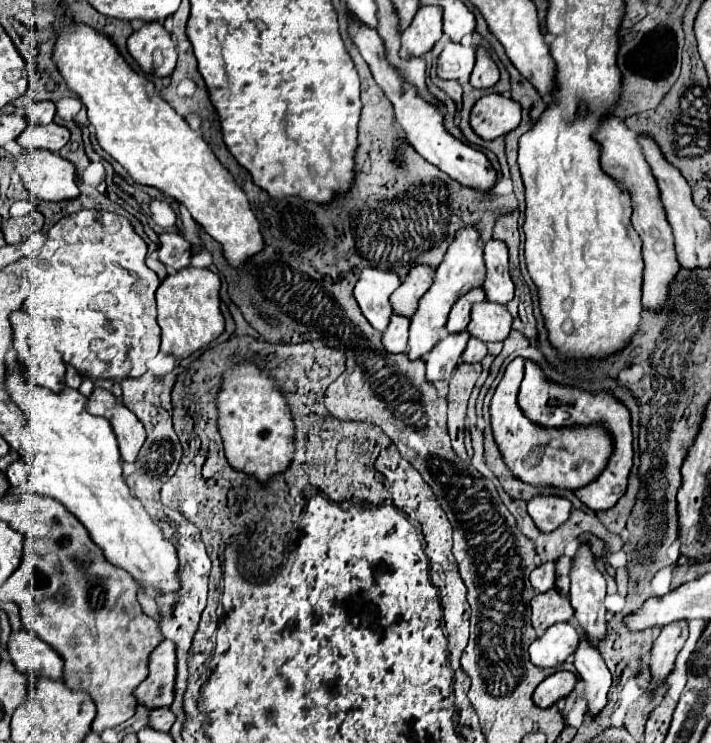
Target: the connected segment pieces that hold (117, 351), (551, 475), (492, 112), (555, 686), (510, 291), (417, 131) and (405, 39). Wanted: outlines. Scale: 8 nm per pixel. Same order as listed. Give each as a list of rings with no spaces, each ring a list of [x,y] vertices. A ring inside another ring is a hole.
[[[79,211],[73,215],[63,217],[57,225],[53,225],[47,231],[47,239],[41,247],[41,251],[37,251],[31,259],[35,261],[35,271],[41,271],[39,277],[39,289],[35,289],[35,293],[25,301],[23,309],[29,311],[37,311],[41,317],[47,319],[49,329],[51,329],[51,337],[55,339],[55,349],[61,353],[65,363],[71,363],[79,375],[91,377],[91,379],[125,379],[125,377],[141,377],[147,371],[147,361],[153,359],[159,353],[159,343],[161,343],[161,329],[157,325],[157,311],[155,311],[155,291],[159,287],[159,277],[145,265],[145,255],[147,255],[147,243],[133,231],[131,223],[115,213],[107,213],[107,211]]]
[[[515,357],[491,399],[491,427],[499,451],[513,471],[515,477],[527,483],[539,485],[555,485],[555,487],[571,487],[579,489],[589,485],[601,475],[601,471],[609,463],[609,455],[613,453],[613,435],[607,431],[603,423],[589,423],[587,427],[537,427],[531,419],[525,417],[521,407],[517,407],[517,391],[521,387],[525,371],[525,359]]]
[[[501,93],[481,97],[471,111],[471,127],[483,139],[497,139],[521,123],[521,105]]]
[[[559,669],[539,683],[539,687],[533,693],[533,701],[537,707],[549,707],[555,701],[559,701],[561,697],[569,695],[575,683],[577,683],[577,677],[571,671]]]
[[[491,239],[483,251],[487,277],[481,287],[487,293],[487,301],[507,305],[515,297],[515,285],[507,271],[507,245],[503,241]]]
[[[347,13],[347,23],[349,23],[349,35],[351,35],[353,43],[357,45],[359,53],[363,55],[363,59],[369,63],[371,73],[373,73],[373,79],[383,89],[385,97],[393,103],[393,107],[395,107],[395,119],[397,119],[399,127],[405,131],[405,137],[415,147],[415,151],[423,159],[427,159],[431,165],[439,167],[449,177],[453,177],[455,181],[459,181],[461,185],[471,187],[471,189],[477,189],[481,193],[491,191],[493,185],[495,185],[495,181],[497,181],[497,171],[493,169],[493,165],[489,163],[489,159],[481,151],[475,151],[473,147],[469,147],[463,141],[455,139],[445,129],[441,111],[435,109],[433,105],[429,105],[425,99],[421,99],[417,95],[417,91],[399,77],[399,73],[387,63],[383,41],[381,41],[381,37],[377,35],[375,29],[365,27],[365,23],[361,23],[357,17],[353,17],[349,13]]]
[[[425,5],[419,7],[411,25],[401,35],[401,51],[403,59],[425,55],[443,35],[441,31],[441,7]]]

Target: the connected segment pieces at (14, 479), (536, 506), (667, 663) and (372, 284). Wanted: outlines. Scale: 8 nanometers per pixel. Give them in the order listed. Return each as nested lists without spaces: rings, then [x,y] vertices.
[[[17,459],[15,463],[9,465],[7,481],[11,487],[23,487],[29,481],[29,467],[25,465],[23,459]]]
[[[537,495],[529,499],[527,511],[533,517],[535,525],[541,531],[549,533],[569,519],[571,501],[565,497],[555,497],[555,495]]]
[[[677,621],[669,623],[661,629],[659,639],[653,645],[653,659],[651,659],[651,675],[665,681],[667,675],[673,671],[675,657],[683,649],[689,637],[689,623]]]
[[[363,269],[361,277],[355,285],[355,299],[367,317],[367,321],[377,329],[385,331],[389,325],[389,317],[393,315],[393,307],[389,303],[391,293],[401,285],[397,273],[379,271],[379,269]]]

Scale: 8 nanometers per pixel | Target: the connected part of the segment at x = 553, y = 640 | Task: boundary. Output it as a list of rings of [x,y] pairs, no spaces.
[[[555,623],[531,647],[531,663],[537,667],[559,667],[579,643],[579,633],[571,623]]]

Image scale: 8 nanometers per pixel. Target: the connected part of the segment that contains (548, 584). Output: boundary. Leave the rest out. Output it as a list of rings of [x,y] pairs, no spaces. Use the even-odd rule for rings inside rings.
[[[543,563],[531,573],[531,585],[537,593],[545,593],[555,585],[555,563]]]

